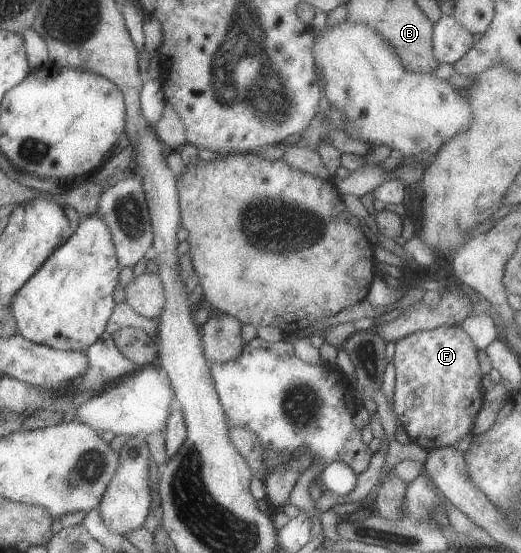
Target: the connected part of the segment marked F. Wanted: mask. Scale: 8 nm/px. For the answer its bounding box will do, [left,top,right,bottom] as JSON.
[393,326,484,448]

